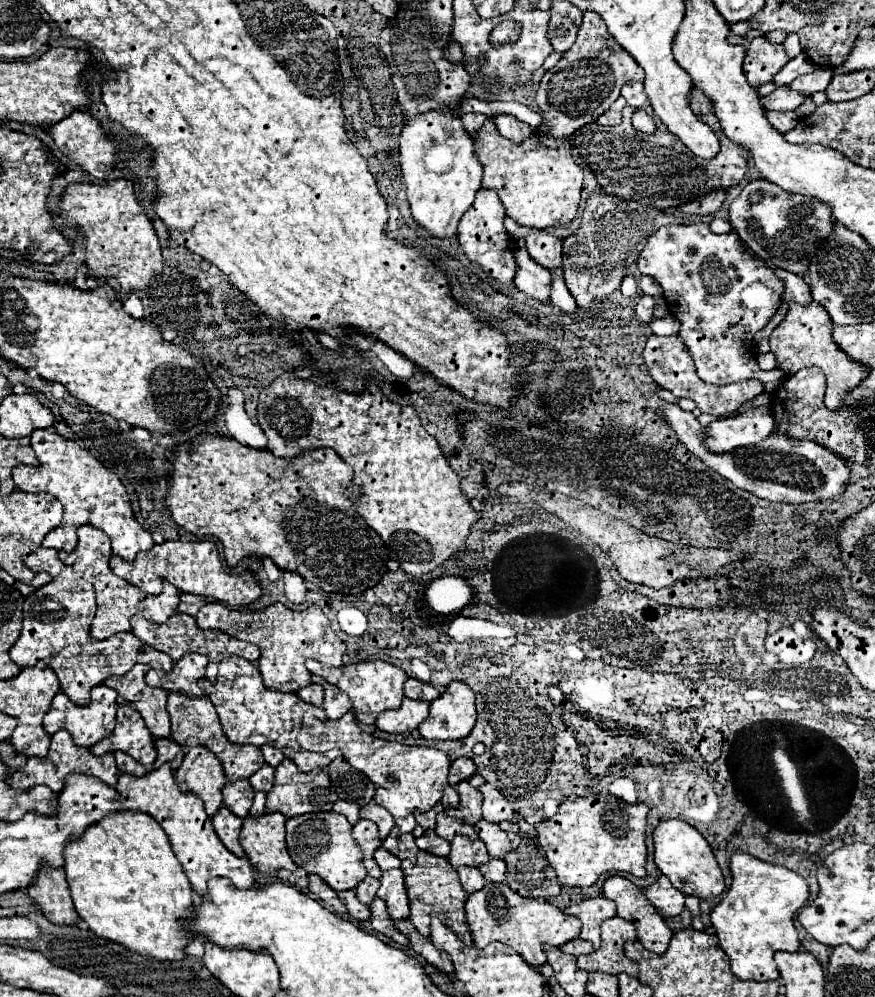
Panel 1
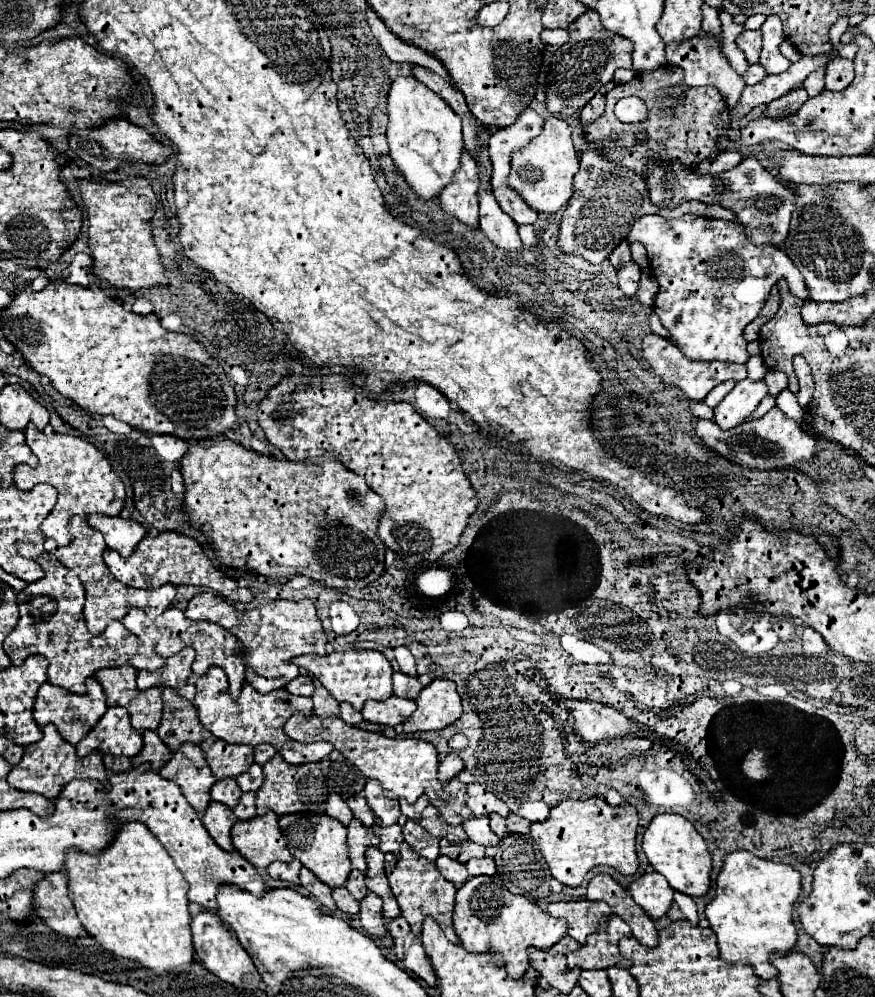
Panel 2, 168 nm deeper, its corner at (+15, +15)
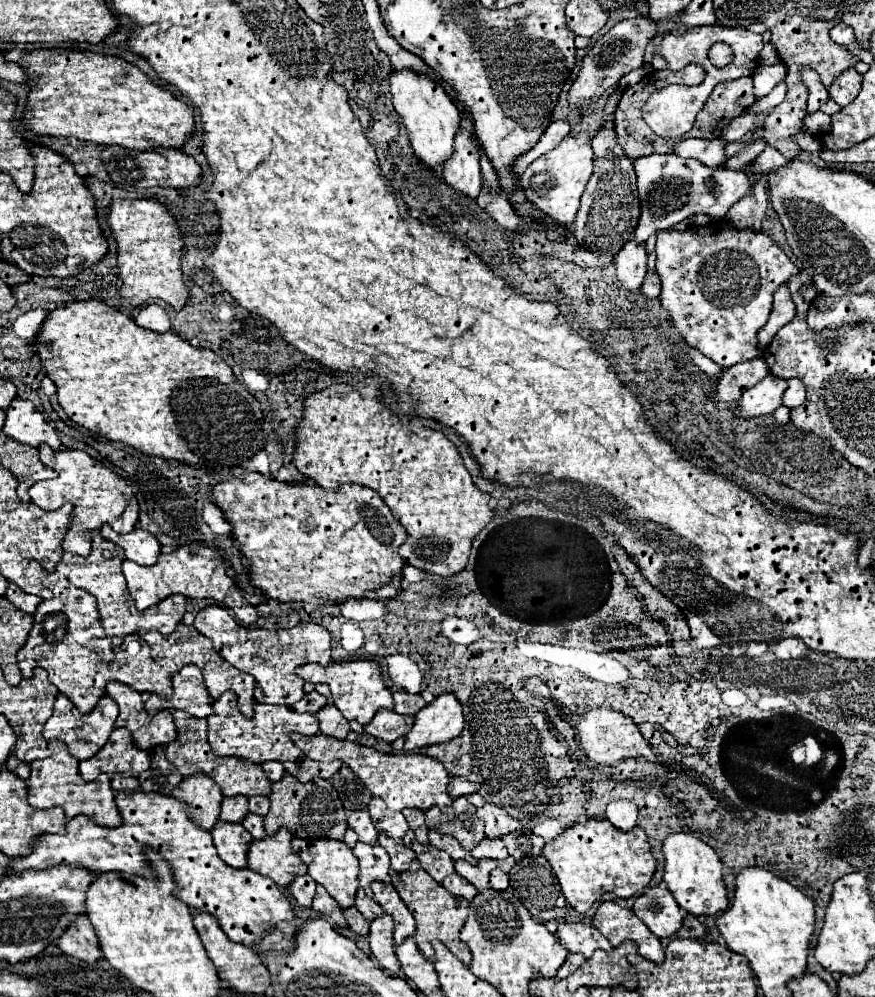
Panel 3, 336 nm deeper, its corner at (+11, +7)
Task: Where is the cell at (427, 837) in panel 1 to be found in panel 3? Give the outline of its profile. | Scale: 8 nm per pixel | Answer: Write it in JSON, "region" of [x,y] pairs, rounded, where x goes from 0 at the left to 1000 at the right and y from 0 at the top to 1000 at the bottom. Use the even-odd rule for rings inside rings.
{"region":[[[471,844],[471,852],[480,854],[475,860],[480,864],[480,868],[494,878],[494,882],[498,882],[501,886],[514,878],[519,874],[519,864],[514,864],[512,856],[494,850],[494,848],[485,848],[478,844]]]}

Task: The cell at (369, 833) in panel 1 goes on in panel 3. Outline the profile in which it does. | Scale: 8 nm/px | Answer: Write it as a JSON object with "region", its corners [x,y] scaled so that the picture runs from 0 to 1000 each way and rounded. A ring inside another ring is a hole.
{"region":[[[414,844],[407,846],[405,858],[409,860],[411,866],[411,890],[425,900],[423,886],[425,884],[446,884],[446,860],[439,850],[434,848],[418,848]]]}

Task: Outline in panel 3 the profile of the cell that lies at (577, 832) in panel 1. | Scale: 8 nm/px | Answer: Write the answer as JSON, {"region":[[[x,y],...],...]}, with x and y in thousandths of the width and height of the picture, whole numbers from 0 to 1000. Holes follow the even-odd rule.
{"region":[[[693,819],[690,821],[672,821],[670,825],[658,825],[649,831],[645,831],[635,842],[631,842],[622,848],[619,858],[626,862],[633,878],[638,880],[647,904],[663,916],[672,914],[677,910],[677,906],[686,904],[688,898],[695,894],[704,896],[706,900],[722,900],[727,896],[734,896],[741,890],[741,886],[750,874],[750,864],[743,858],[743,848],[741,848],[736,831],[725,829],[720,834],[711,834],[711,831],[702,829]]]}

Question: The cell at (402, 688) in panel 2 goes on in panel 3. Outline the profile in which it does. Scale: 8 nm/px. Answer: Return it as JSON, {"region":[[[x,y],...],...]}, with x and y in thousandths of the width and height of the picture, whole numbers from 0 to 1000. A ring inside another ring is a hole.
{"region":[[[453,693],[450,705],[453,705],[450,713],[459,715],[459,717],[475,717],[487,707],[482,697],[478,697],[478,695],[473,697],[473,695],[464,695],[464,693]]]}

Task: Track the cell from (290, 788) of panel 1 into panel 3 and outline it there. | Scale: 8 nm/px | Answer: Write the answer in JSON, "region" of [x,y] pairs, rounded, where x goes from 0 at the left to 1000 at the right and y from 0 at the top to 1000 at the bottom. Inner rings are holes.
{"region":[[[331,775],[315,785],[311,785],[311,793],[306,797],[309,813],[302,819],[302,831],[306,838],[315,836],[318,829],[329,829],[331,836],[338,840],[375,840],[375,842],[391,842],[395,834],[395,817],[384,793],[375,781],[357,781],[352,785],[338,783]]]}

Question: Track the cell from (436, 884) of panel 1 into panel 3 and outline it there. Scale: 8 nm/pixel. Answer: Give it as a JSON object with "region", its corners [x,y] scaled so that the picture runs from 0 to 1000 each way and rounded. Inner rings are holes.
{"region":[[[473,862],[469,866],[469,872],[466,874],[459,874],[459,876],[453,876],[448,874],[446,876],[448,880],[448,888],[453,890],[457,902],[464,906],[466,914],[473,918],[475,922],[475,936],[473,936],[473,944],[478,948],[478,952],[482,954],[482,958],[487,962],[494,964],[496,960],[496,954],[494,954],[494,948],[491,944],[494,942],[501,942],[505,944],[530,968],[537,966],[537,952],[523,942],[523,936],[535,920],[535,904],[530,904],[530,900],[521,900],[517,896],[512,896],[501,884],[496,884],[478,866],[478,862]]]}

